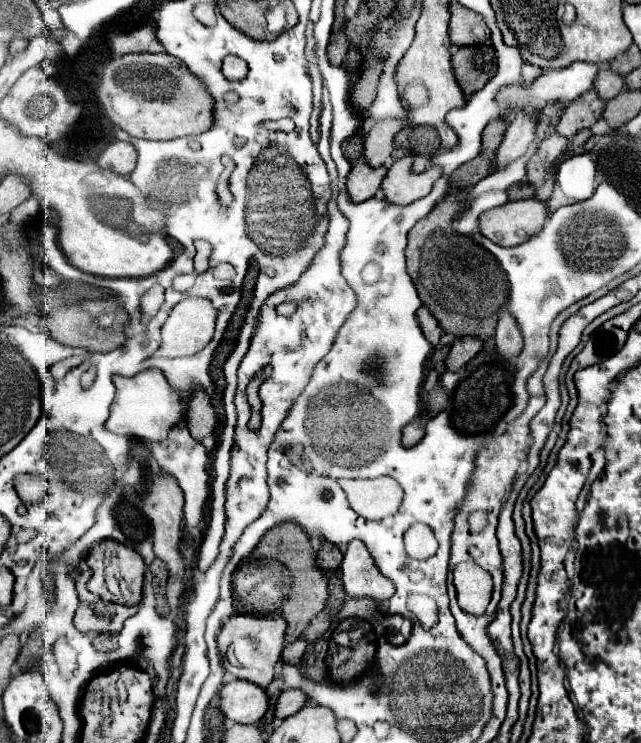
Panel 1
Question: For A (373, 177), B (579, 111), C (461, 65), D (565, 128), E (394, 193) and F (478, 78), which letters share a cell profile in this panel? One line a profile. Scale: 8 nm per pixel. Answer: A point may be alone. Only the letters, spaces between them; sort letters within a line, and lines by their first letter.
A
B D
C F
E

